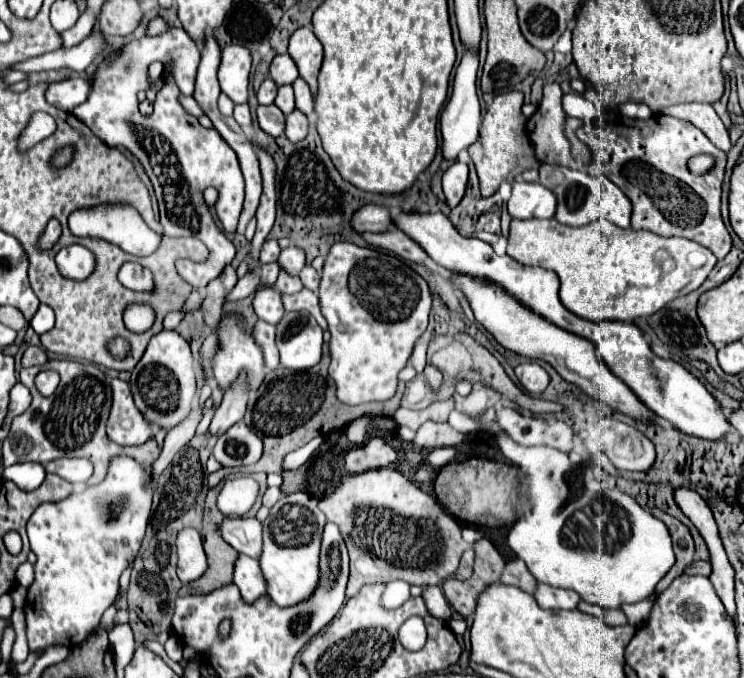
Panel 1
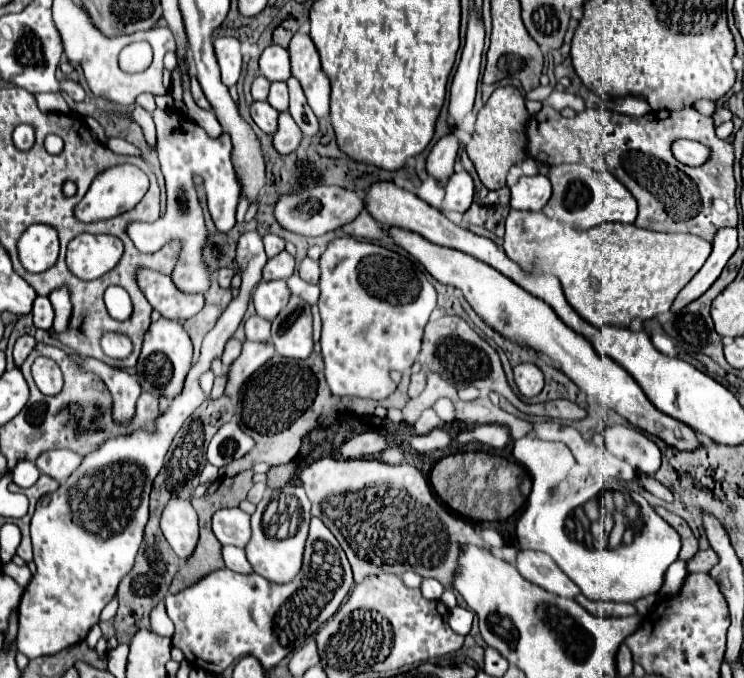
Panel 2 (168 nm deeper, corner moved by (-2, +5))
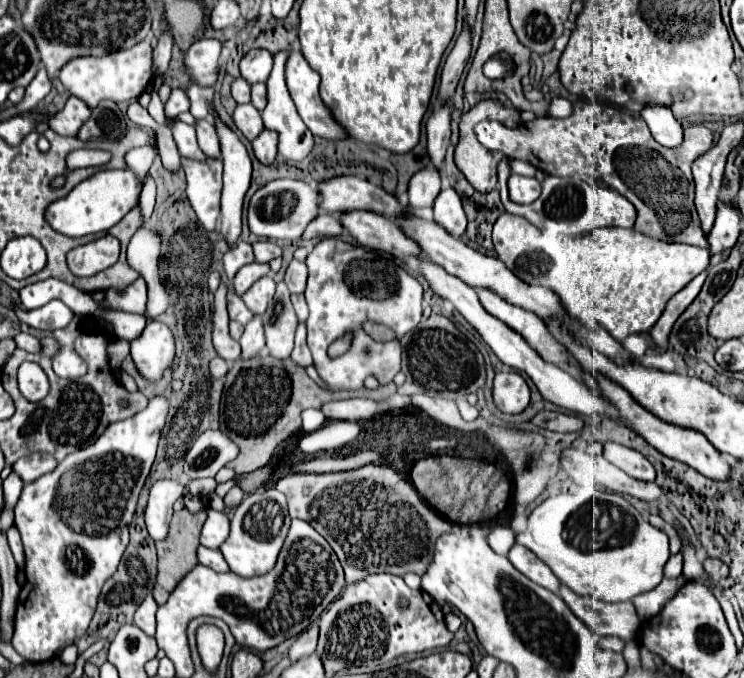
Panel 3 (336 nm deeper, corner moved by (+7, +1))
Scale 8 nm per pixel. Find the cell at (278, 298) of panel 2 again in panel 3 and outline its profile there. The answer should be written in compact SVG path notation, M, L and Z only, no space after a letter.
M264 276L246 294L242 294L242 300L252 310L252 314L264 314L270 300L274 298L274 292L276 292L274 280L270 276Z

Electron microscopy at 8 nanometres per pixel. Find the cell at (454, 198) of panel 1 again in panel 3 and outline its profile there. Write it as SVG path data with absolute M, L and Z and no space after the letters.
M452 186L444 188L438 194L438 198L434 202L434 222L438 226L442 226L444 230L448 230L450 234L454 234L456 238L460 238L464 234L466 214L462 210L462 200Z

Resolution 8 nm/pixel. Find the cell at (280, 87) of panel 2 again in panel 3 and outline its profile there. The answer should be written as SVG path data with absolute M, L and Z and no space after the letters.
M254 84L252 86L252 104L258 110L266 108L266 86L264 84Z

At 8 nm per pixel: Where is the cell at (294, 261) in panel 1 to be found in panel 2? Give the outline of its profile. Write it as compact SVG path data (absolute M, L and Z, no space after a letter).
M287 252L277 254L275 258L269 258L267 264L263 266L263 280L279 280L279 278L289 278L295 268L295 258Z

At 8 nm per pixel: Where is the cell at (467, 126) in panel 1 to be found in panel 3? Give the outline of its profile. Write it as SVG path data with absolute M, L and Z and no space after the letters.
M426 166L424 170L418 170L408 186L408 198L410 208L424 208L432 206L436 196L442 190L442 174L440 170L434 170L434 166Z

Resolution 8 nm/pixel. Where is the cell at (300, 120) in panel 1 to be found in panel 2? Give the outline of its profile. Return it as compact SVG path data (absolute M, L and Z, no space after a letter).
M287 112L279 114L279 128L273 134L273 146L279 154L291 154L299 142L301 142L301 134L299 134L299 126L295 126L295 122L291 122L291 116Z

